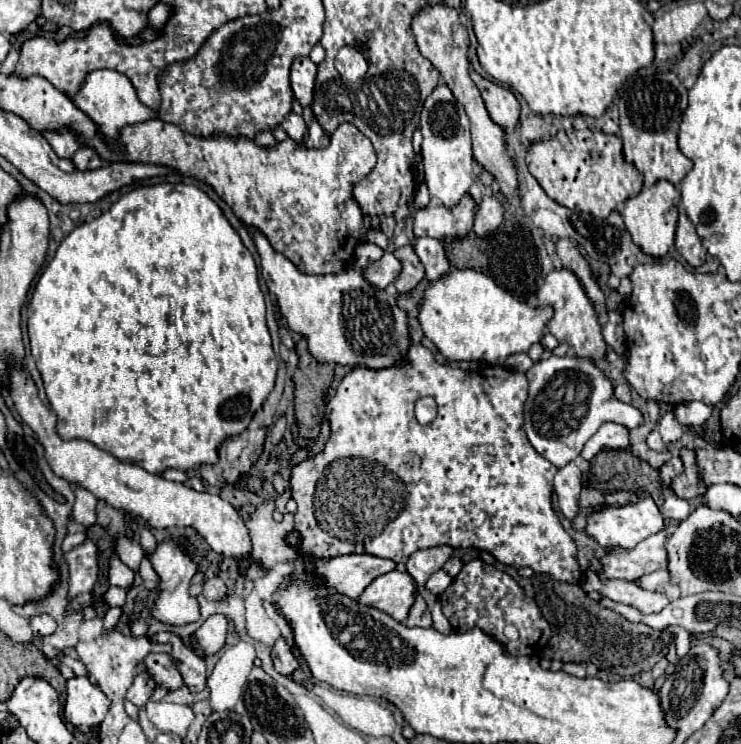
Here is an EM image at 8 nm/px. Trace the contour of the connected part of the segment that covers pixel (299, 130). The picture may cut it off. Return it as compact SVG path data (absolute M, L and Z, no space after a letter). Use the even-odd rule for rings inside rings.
M288 113L286 115L286 119L282 121L282 127L284 127L284 131L288 133L288 137L290 139L294 139L296 143L304 143L304 135L306 135L306 123L304 123L304 119L302 117L298 117L296 113Z

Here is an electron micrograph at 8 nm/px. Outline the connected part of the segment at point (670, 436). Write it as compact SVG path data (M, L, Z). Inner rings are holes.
M668 411L668 413L664 413L660 417L658 431L660 431L664 443L676 443L682 437L682 433L684 433L682 431L682 425L678 423L678 419L676 419L676 415L672 411Z

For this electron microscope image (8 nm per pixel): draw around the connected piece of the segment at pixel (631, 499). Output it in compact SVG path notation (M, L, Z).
M612 491L604 493L604 507L622 507L628 503L636 503L638 497L632 491Z

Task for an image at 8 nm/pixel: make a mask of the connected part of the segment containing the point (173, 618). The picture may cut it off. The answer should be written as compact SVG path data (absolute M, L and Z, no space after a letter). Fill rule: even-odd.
M170 541L160 543L158 549L152 555L148 555L148 559L152 561L154 571L162 579L160 593L158 593L156 607L154 607L154 617L158 621L164 621L164 623L170 623L170 625L186 625L186 623L198 621L198 617L200 617L200 613L198 613L198 601L192 595L188 595L190 579L196 573L196 563L184 553L182 547L174 545Z

